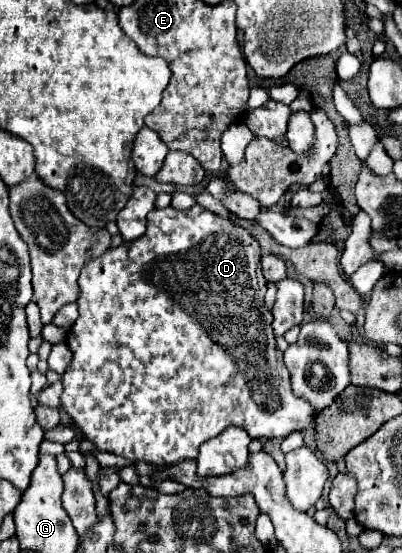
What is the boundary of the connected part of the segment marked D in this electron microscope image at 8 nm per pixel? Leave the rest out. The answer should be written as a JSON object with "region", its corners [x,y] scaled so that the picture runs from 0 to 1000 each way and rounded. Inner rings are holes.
{"region":[[[483,371],[463,382],[443,382],[433,374],[378,378],[368,385],[368,414],[353,429],[333,436],[308,436],[299,447],[259,454],[249,465],[234,465],[209,476],[199,490],[199,537],[189,544],[199,573],[169,599],[169,627],[179,635],[179,656],[154,678],[159,707],[149,714],[154,740],[189,761],[214,797],[224,797],[254,819],[284,819],[294,826],[323,830],[328,837],[358,834],[368,841],[433,841],[463,830],[493,826],[493,808],[552,783],[562,772],[587,769],[602,772],[627,794],[652,790],[706,790],[731,779],[746,779],[766,769],[781,769],[786,740],[736,718],[721,703],[721,678],[701,653],[701,635],[687,627],[682,599],[677,599],[677,566],[657,555],[662,505],[647,486],[647,443],[627,432],[627,425],[592,410],[587,403],[542,392],[537,385]]]}

